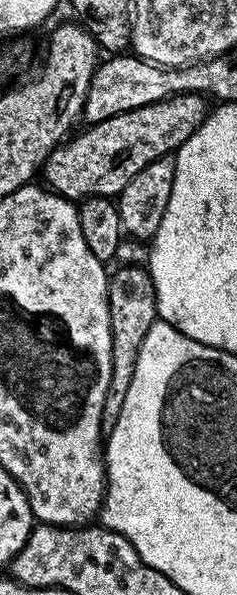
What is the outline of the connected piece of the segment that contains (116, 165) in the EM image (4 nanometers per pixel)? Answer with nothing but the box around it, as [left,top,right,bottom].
[43,94,207,200]

